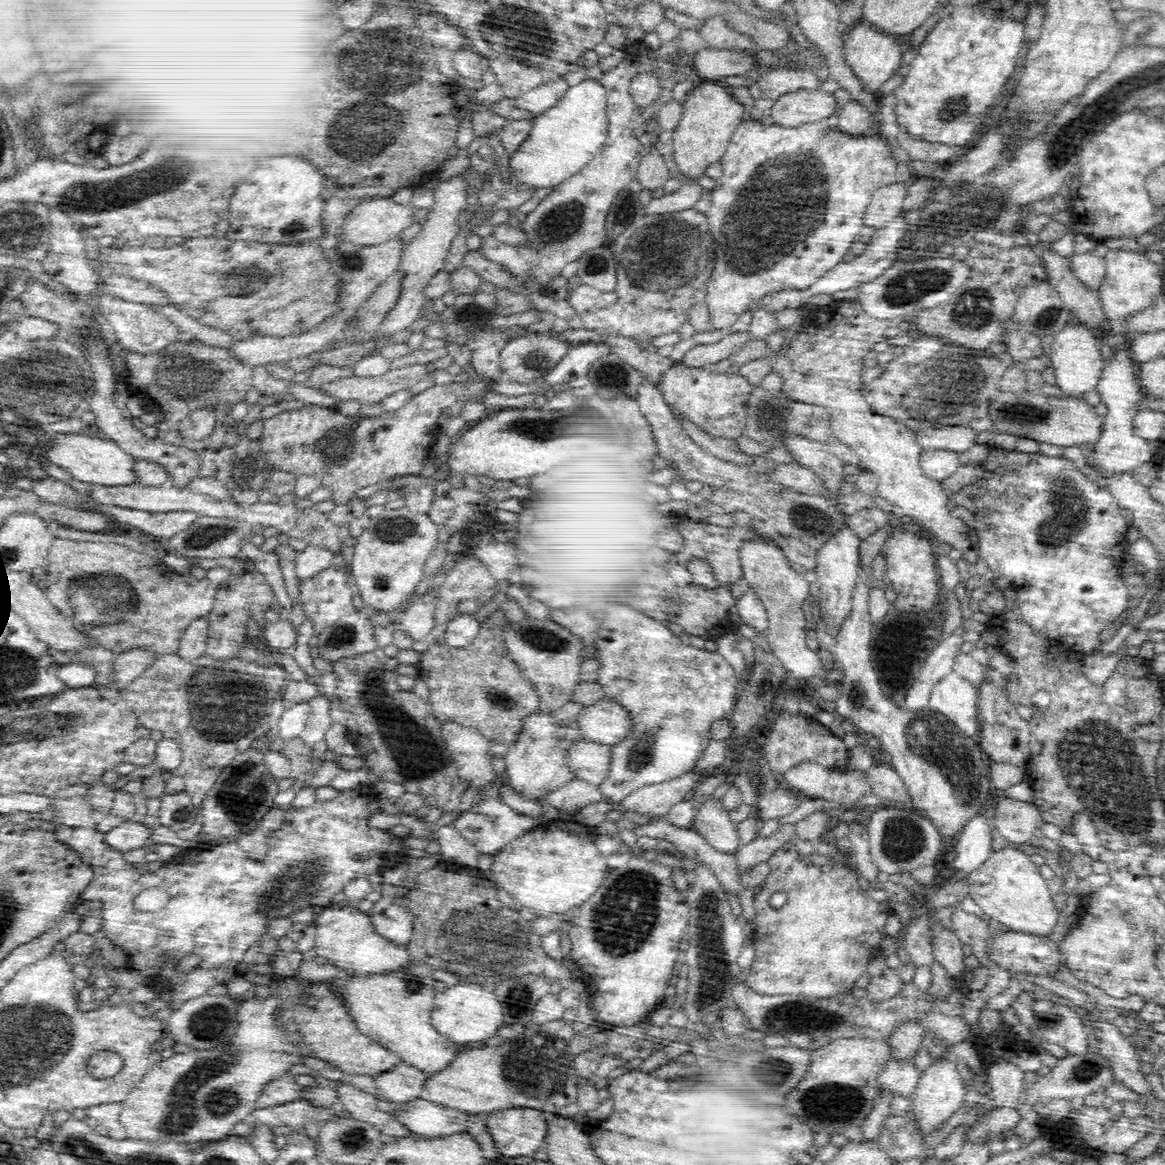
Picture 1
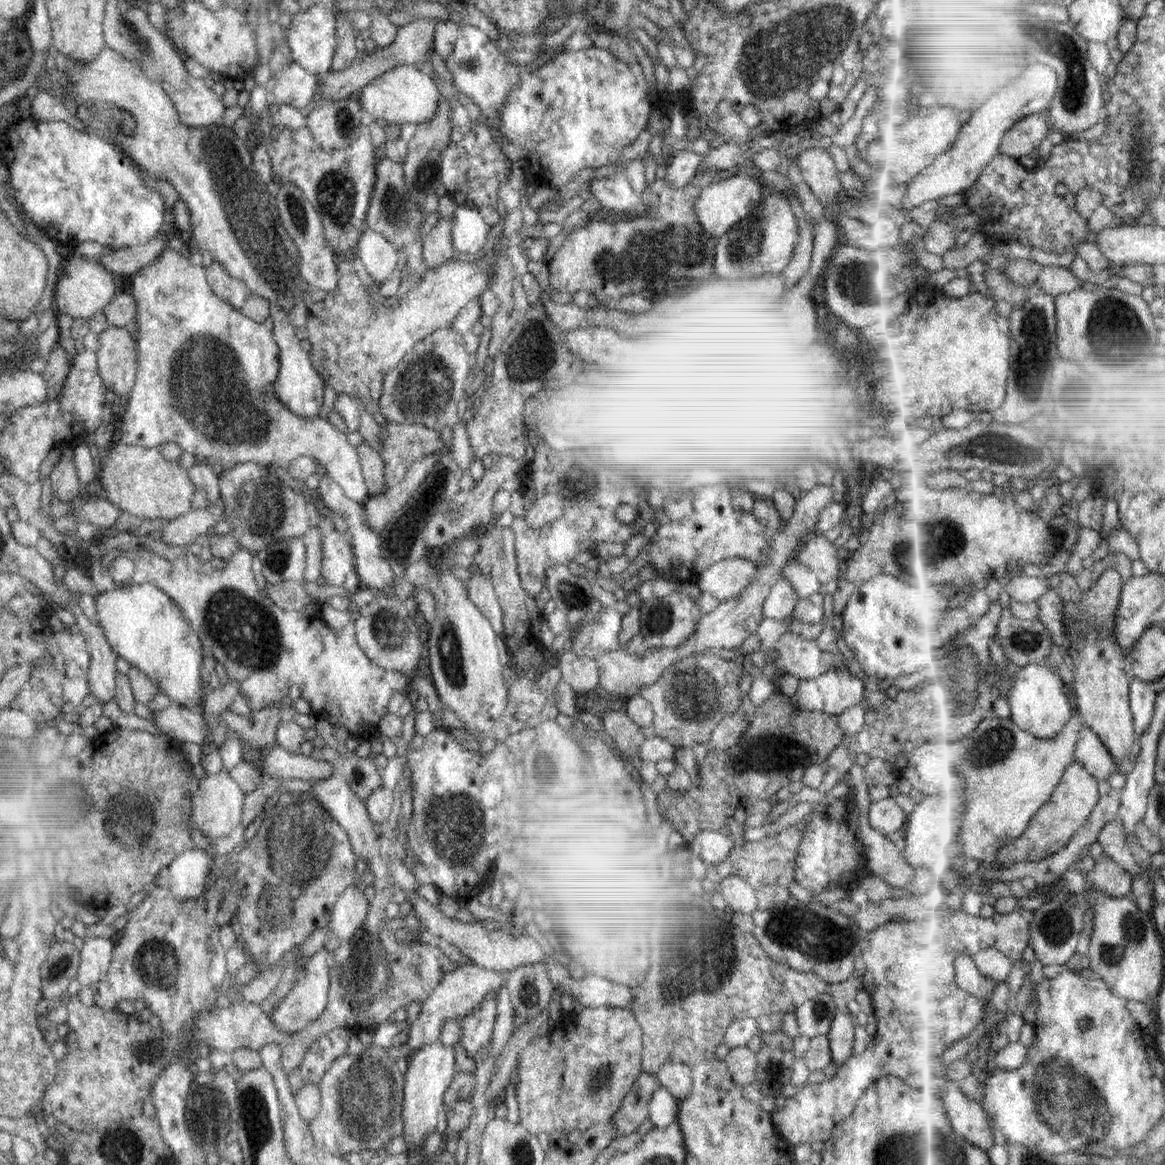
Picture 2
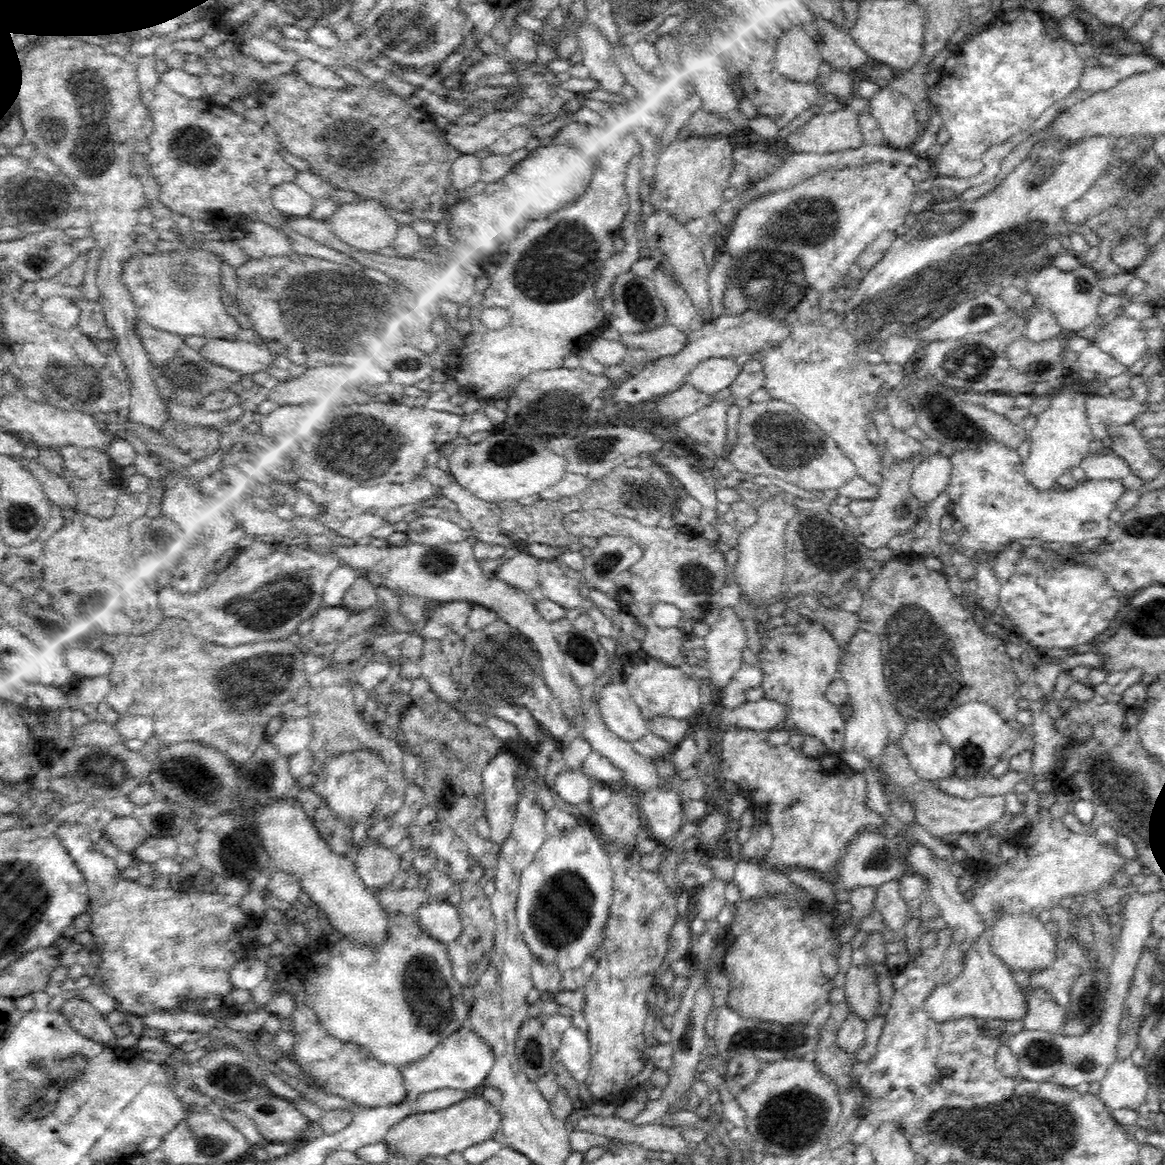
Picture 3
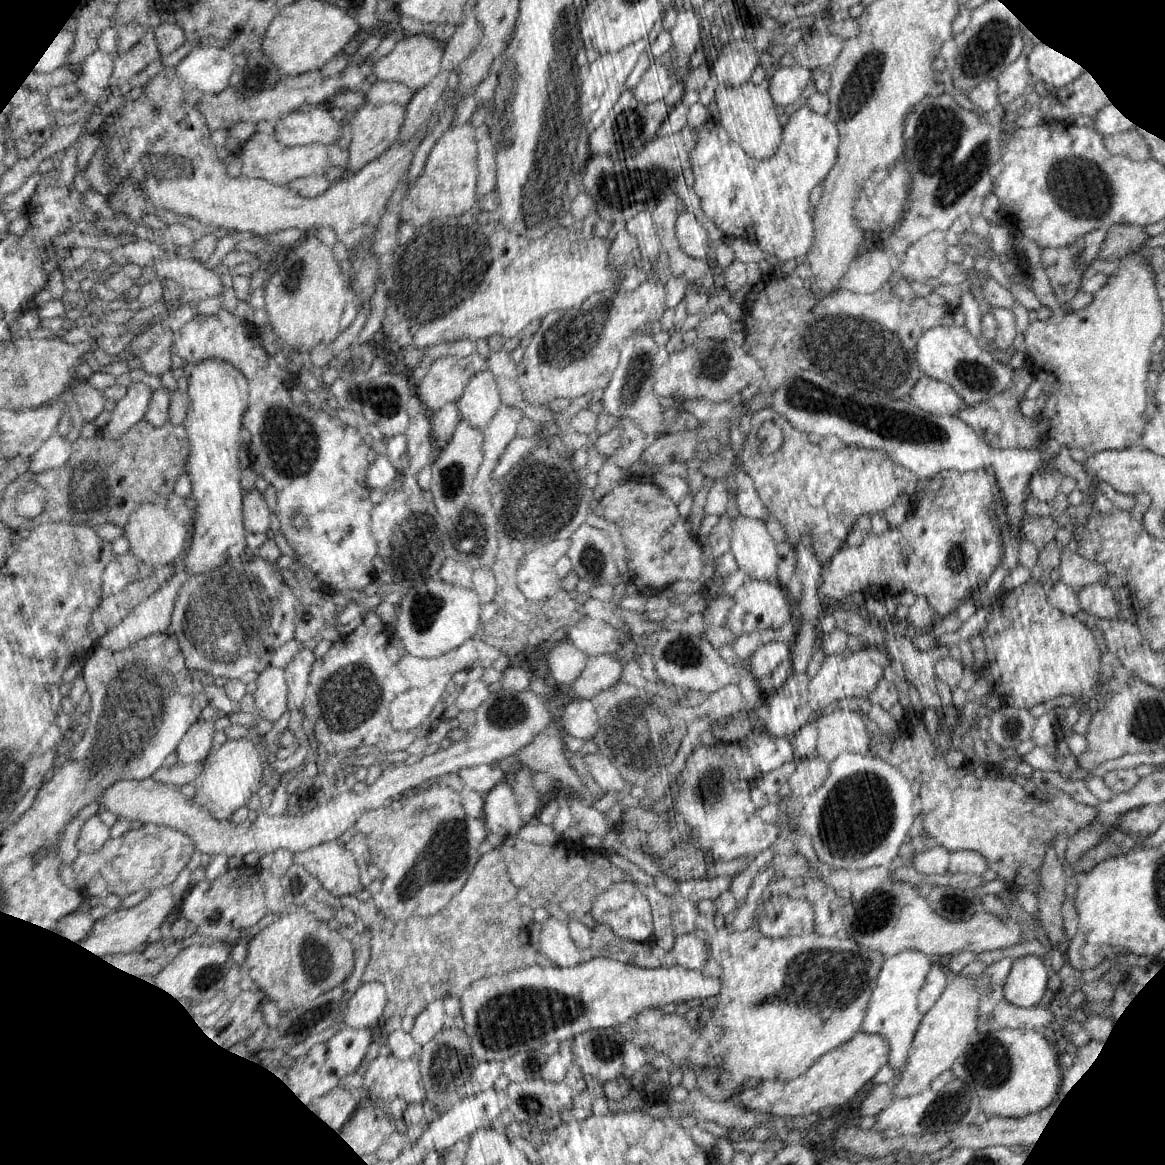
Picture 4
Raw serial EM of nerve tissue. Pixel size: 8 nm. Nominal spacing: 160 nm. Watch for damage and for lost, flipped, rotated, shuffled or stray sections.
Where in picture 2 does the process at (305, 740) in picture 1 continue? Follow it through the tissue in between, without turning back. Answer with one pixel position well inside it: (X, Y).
(713, 847)

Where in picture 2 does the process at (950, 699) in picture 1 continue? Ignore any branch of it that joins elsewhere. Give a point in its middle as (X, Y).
(732, 198)

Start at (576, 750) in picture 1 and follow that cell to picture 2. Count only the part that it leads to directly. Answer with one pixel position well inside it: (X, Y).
(779, 602)

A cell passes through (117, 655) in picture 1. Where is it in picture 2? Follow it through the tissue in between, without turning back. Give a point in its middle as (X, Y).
(676, 1076)

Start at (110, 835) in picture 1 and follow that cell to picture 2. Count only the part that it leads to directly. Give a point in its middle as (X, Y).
(840, 1036)

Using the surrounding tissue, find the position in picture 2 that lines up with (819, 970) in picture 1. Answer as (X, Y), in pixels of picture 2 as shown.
(970, 349)

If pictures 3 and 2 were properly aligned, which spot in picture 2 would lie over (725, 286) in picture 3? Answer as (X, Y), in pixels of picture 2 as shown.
(270, 451)

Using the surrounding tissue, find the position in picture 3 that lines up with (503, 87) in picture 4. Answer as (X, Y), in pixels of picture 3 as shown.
(937, 226)

